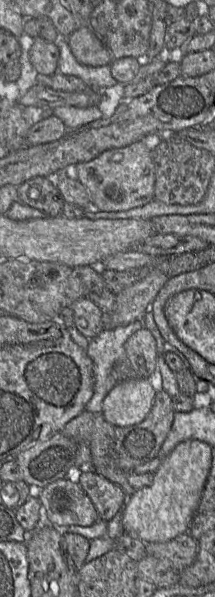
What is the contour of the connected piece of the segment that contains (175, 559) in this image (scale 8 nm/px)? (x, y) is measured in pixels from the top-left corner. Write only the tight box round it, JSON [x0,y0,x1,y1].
[145,533,198,571]

